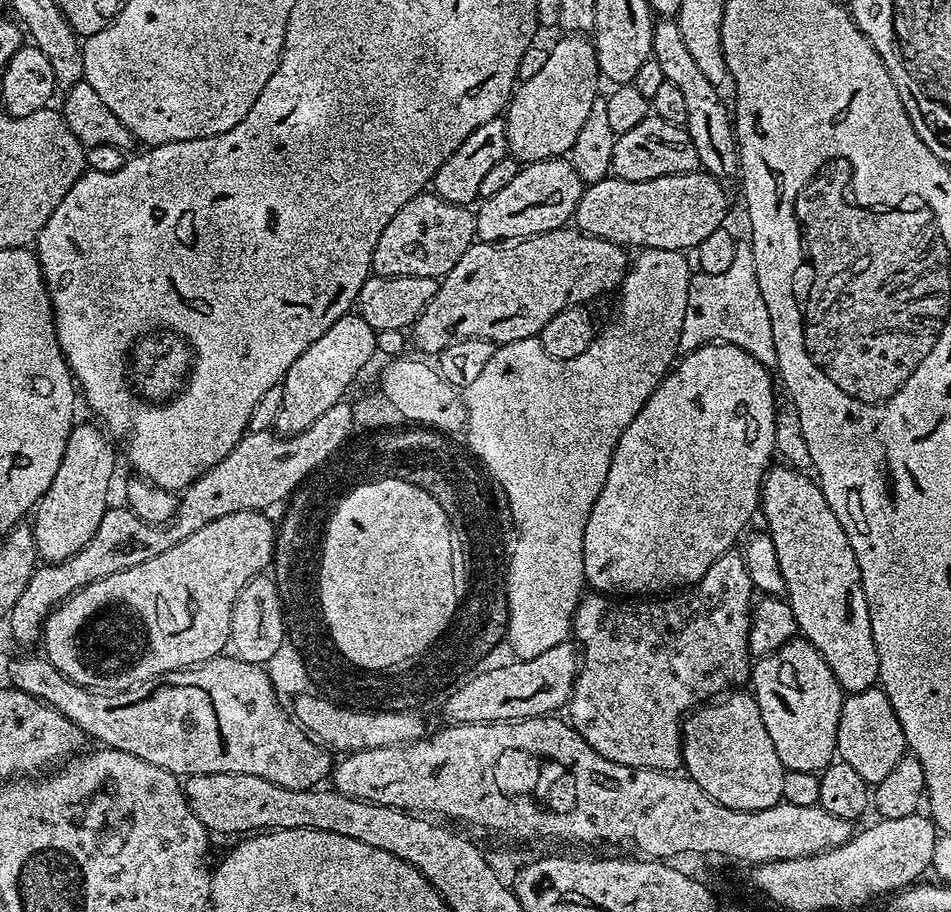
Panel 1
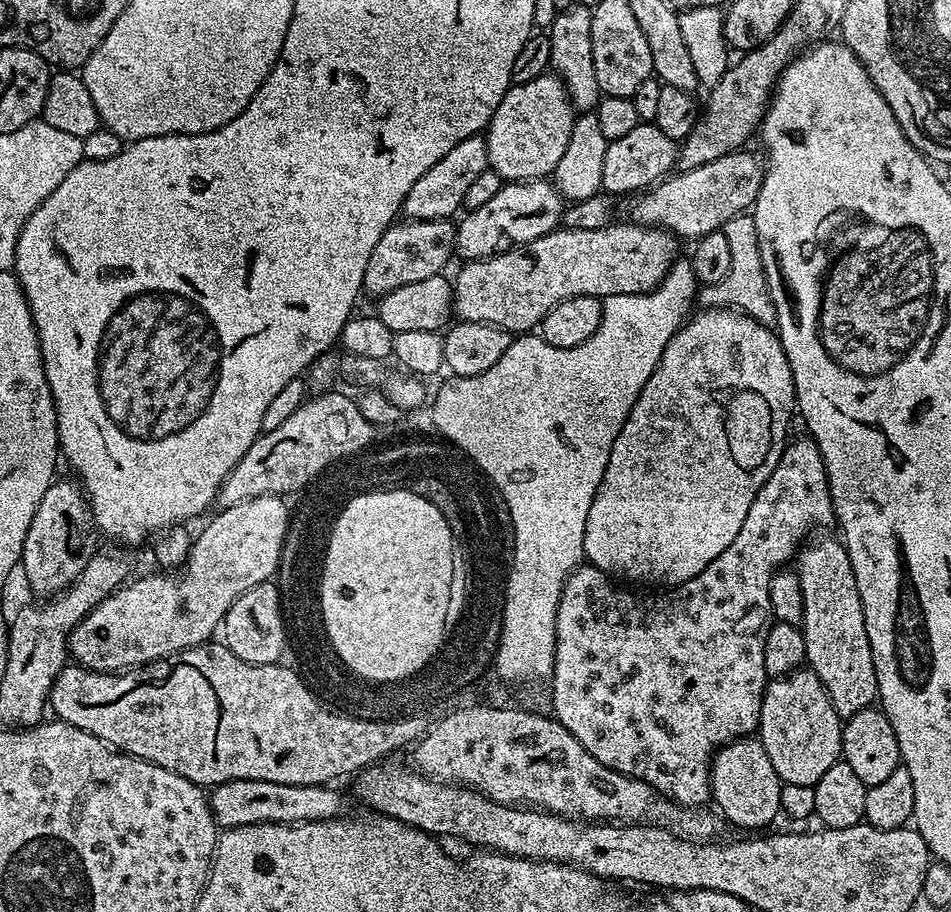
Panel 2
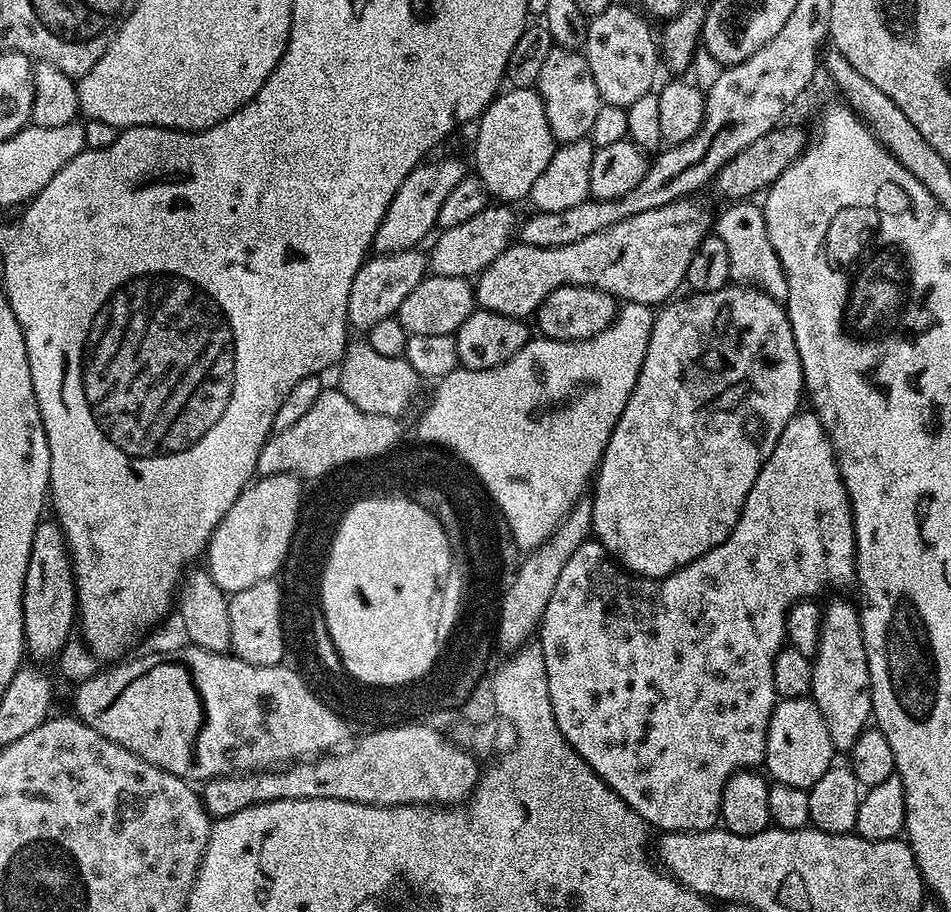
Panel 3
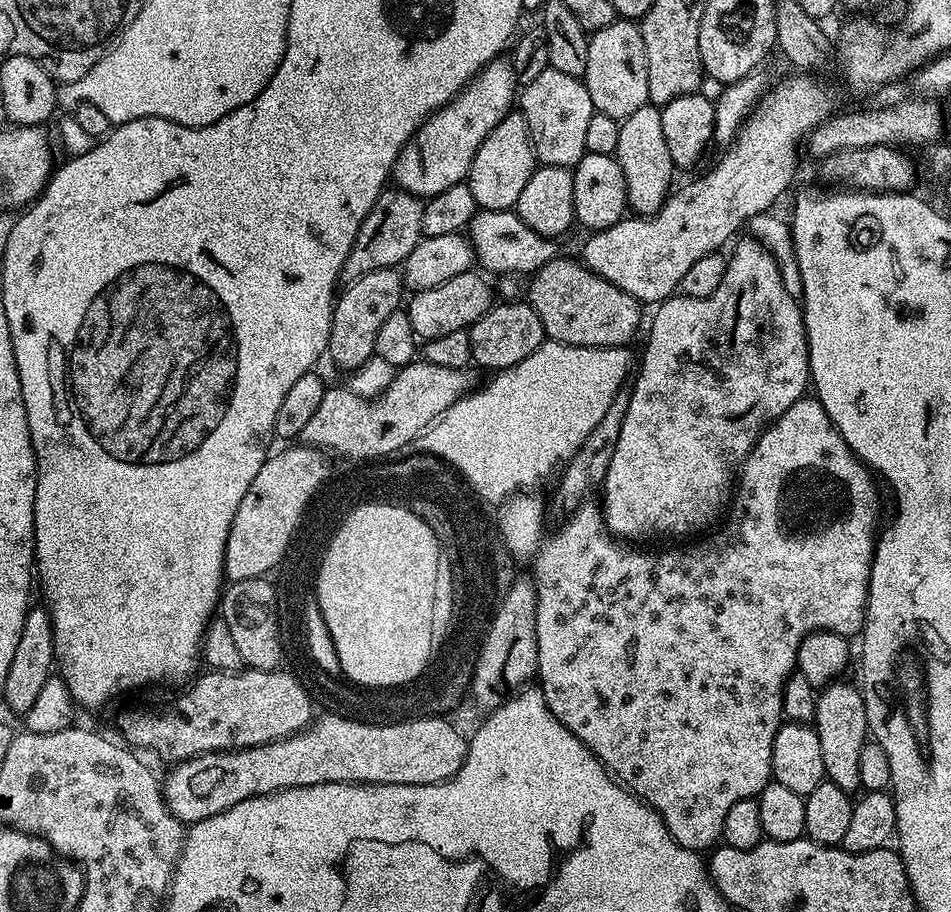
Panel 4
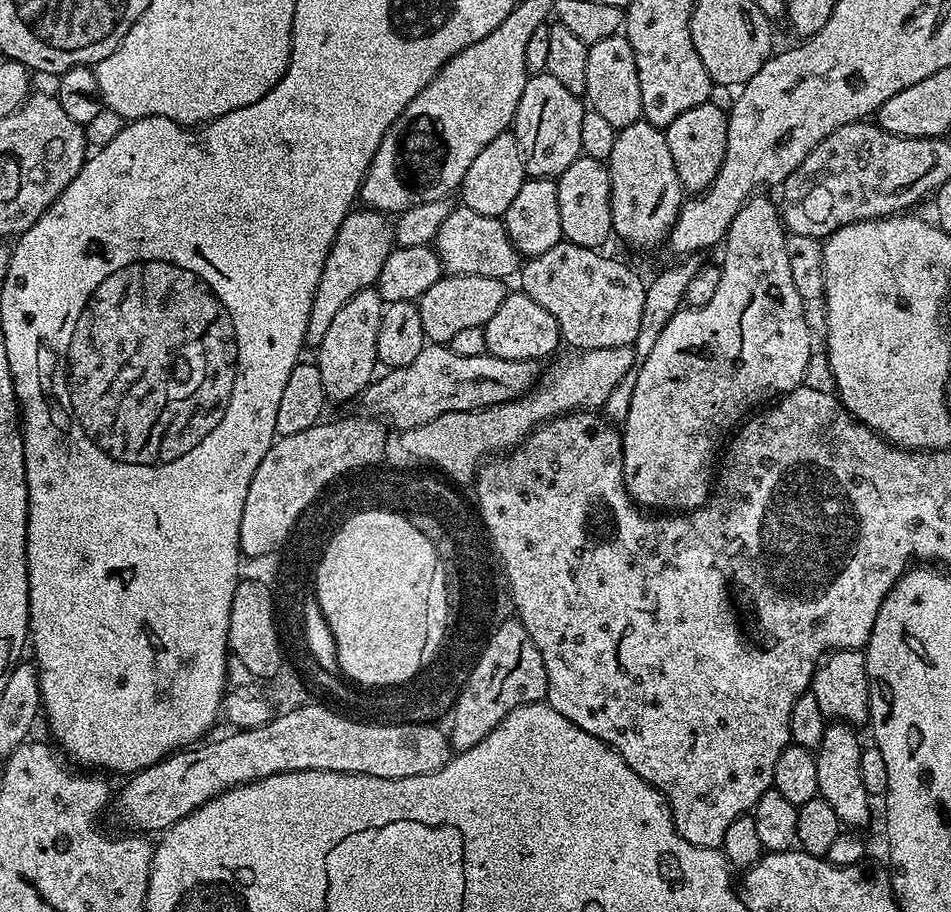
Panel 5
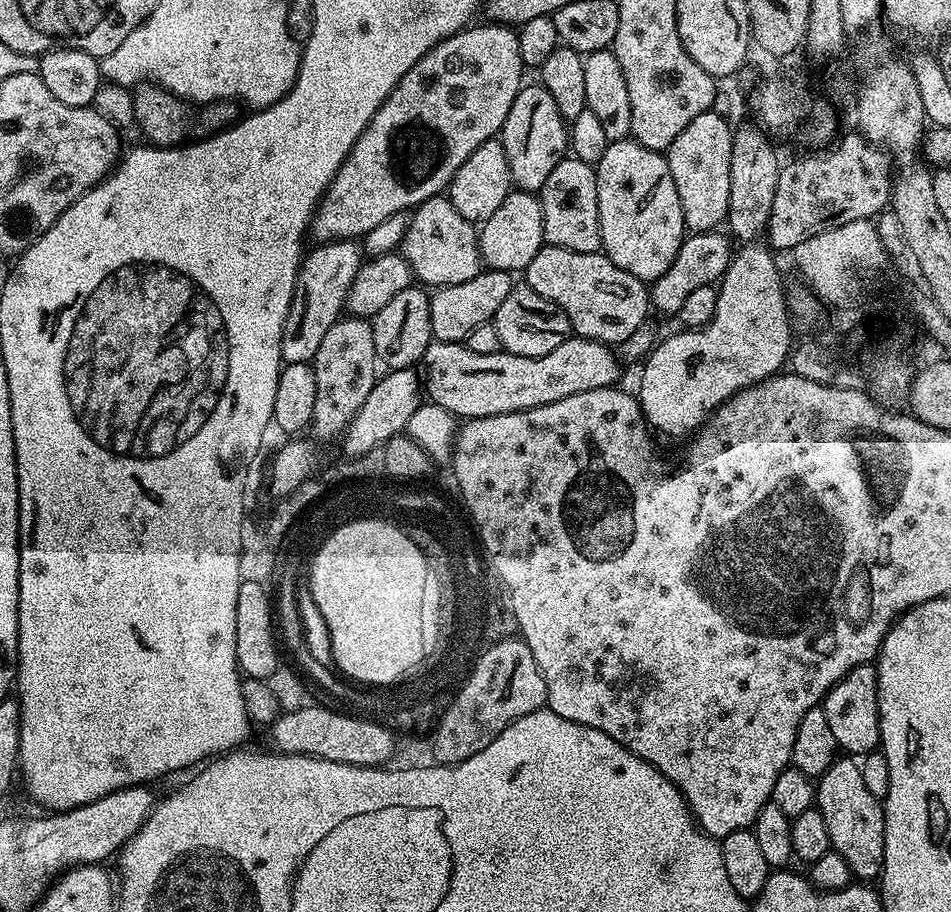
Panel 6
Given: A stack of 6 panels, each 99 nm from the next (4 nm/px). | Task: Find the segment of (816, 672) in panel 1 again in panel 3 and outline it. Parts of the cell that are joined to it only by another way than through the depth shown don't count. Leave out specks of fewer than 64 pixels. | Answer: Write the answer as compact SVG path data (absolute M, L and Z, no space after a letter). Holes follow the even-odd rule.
M808 696L780 700L772 712L766 734L763 767L768 768L767 775L778 784L810 789L826 770L834 767L832 756L830 733L816 703Z

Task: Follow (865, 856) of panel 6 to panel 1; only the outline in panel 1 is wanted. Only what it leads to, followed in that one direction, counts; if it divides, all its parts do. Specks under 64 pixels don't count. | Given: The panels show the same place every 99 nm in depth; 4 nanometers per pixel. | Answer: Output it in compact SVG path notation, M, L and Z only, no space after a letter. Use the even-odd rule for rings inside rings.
M769 467L764 475L760 508L768 523L768 536L774 542L774 550L778 550L784 591L790 610L794 610L799 635L826 658L826 666L834 670L834 678L845 693L861 692L879 681L880 671L858 558L854 558L850 538L846 538L842 522L830 510L819 483L795 468L776 467Z

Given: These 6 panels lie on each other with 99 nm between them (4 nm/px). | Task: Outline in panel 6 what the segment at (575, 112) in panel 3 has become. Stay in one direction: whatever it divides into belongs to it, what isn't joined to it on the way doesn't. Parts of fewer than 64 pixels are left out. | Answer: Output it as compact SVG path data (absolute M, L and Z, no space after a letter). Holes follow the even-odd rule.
M540 82L525 83L506 114L506 122L498 133L500 144L510 166L513 185L522 192L539 193L541 186L550 178L554 166L565 159L570 148L570 128L555 105L551 92Z

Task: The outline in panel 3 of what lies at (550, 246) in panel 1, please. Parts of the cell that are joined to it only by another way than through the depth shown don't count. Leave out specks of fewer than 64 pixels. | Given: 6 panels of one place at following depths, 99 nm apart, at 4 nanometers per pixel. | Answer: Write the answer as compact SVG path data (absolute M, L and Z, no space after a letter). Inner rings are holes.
M685 198L658 206L658 210L646 210L646 214L634 214L634 218L614 222L614 226L598 230L598 234L590 234L570 246L539 248L513 242L506 251L498 254L498 258L494 258L494 262L490 262L490 266L486 266L486 270L475 277L476 303L485 312L528 318L538 311L551 292L567 284L577 284L602 290L620 302L660 306L671 301L679 293L676 291L680 284L682 288L687 281L690 258L694 258L694 250L698 250L705 236L709 235L713 224L714 212L706 205L699 204L696 198Z

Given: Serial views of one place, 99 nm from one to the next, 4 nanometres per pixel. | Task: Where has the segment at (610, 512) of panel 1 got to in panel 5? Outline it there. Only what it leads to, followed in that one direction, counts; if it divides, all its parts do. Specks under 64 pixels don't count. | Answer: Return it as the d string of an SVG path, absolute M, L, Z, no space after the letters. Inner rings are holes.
M768 194L749 196L738 214L734 214L728 235L722 241L724 264L720 268L718 290L714 290L716 302L760 300L760 308L742 313L740 324L732 320L712 320L708 324L707 307L681 307L663 327L658 342L639 366L629 414L622 423L622 443L624 489L641 509L675 510L687 514L693 508L701 508L714 487L714 461L729 435L728 427L732 420L741 419L740 392L744 392L748 400L768 395L776 398L805 383L804 371L812 356L812 340L804 321L806 301L794 286L787 254L788 236L781 213L775 203L772 205L771 198L764 195ZM772 300L792 300L792 304L772 304Z

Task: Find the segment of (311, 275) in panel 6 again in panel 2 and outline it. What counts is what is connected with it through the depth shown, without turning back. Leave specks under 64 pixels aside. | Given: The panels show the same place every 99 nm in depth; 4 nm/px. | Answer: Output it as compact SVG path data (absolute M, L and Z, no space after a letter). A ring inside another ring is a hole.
M471 136L458 142L458 146L454 146L454 150L442 158L442 162L434 162L434 166L430 166L430 170L426 170L426 174L414 182L410 194L406 194L404 199L403 215L409 220L447 220L455 217L455 212L464 208L469 186L477 180L478 174L486 171L489 171L489 167L484 136Z

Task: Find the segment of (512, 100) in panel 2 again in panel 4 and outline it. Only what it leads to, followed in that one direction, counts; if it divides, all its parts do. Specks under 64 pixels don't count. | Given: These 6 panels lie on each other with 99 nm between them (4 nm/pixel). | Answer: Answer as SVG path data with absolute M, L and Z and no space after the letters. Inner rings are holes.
M513 110L494 126L494 130L490 130L490 134L486 134L482 146L478 146L478 154L474 154L466 183L470 186L470 194L474 194L477 209L515 209L518 194L522 194L537 167L526 118L520 111Z

